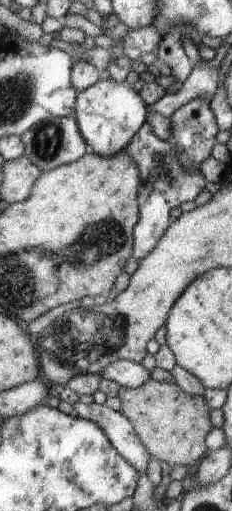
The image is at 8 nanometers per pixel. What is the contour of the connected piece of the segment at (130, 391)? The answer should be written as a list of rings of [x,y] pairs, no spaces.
[[[153,378],[138,388],[121,387],[116,396],[121,400],[119,411],[133,424],[137,437],[155,459],[191,467],[207,451],[205,437],[211,431],[211,421],[203,397],[193,397],[176,384]]]

